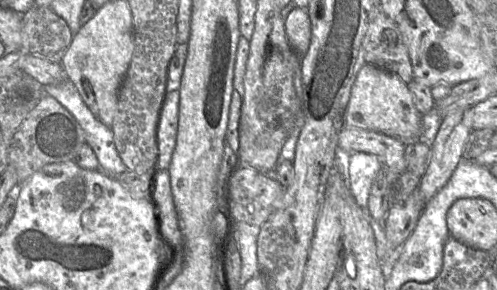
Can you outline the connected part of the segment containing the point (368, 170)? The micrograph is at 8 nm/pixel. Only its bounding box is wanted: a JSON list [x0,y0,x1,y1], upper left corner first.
[348,152,383,208]

